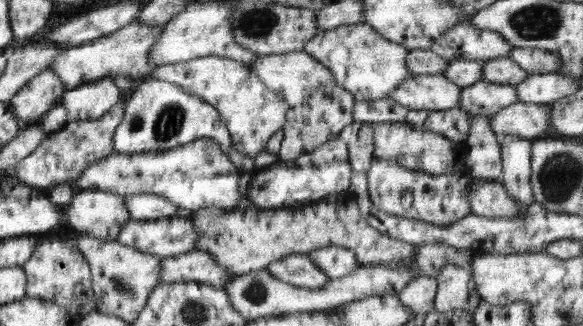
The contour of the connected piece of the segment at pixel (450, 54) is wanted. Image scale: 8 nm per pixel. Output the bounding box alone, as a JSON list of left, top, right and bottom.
[430,22,512,61]

